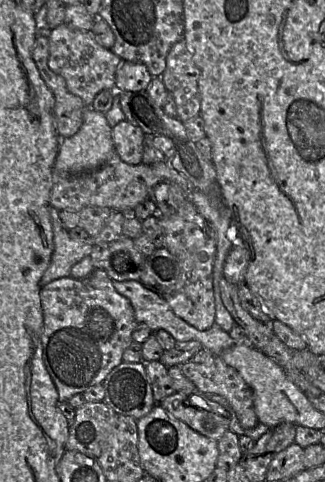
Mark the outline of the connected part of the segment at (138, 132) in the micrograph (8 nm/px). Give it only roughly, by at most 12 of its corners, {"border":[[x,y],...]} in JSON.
{"border":[[126,120],[112,128],[115,152],[142,163],[145,134]]}

